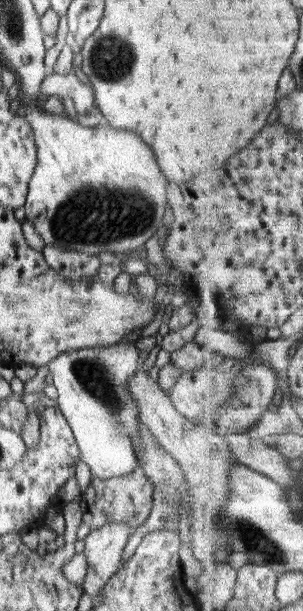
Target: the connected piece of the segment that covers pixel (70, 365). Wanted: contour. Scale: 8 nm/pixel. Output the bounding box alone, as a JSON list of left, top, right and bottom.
[48,342,139,479]

